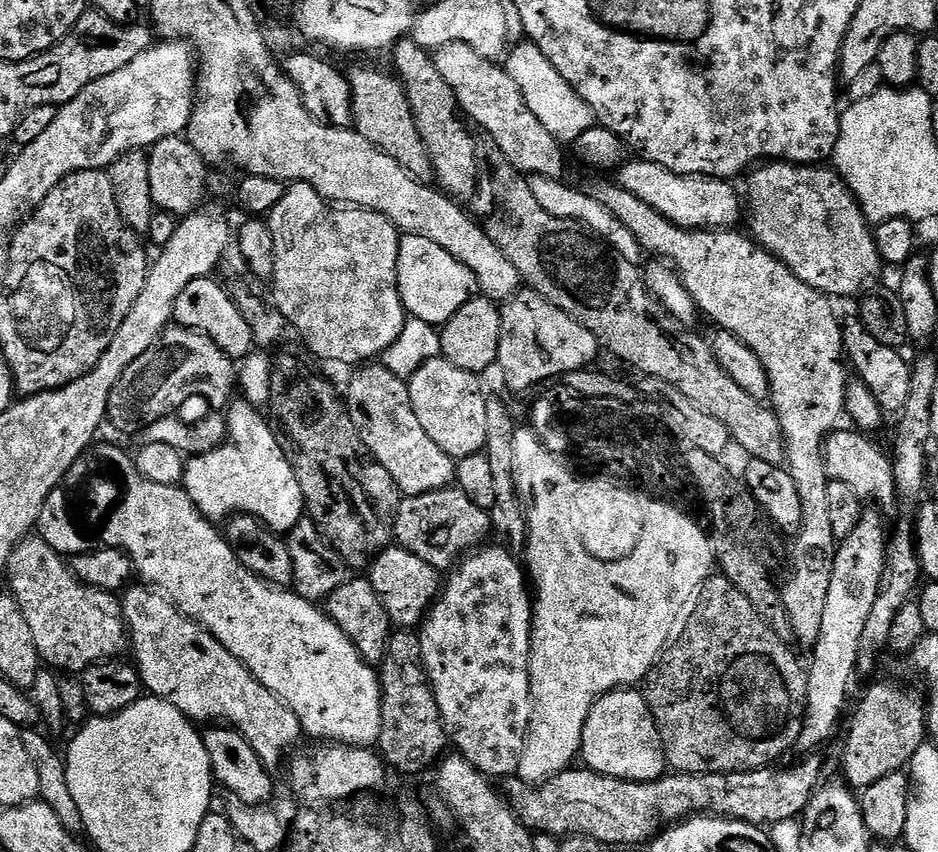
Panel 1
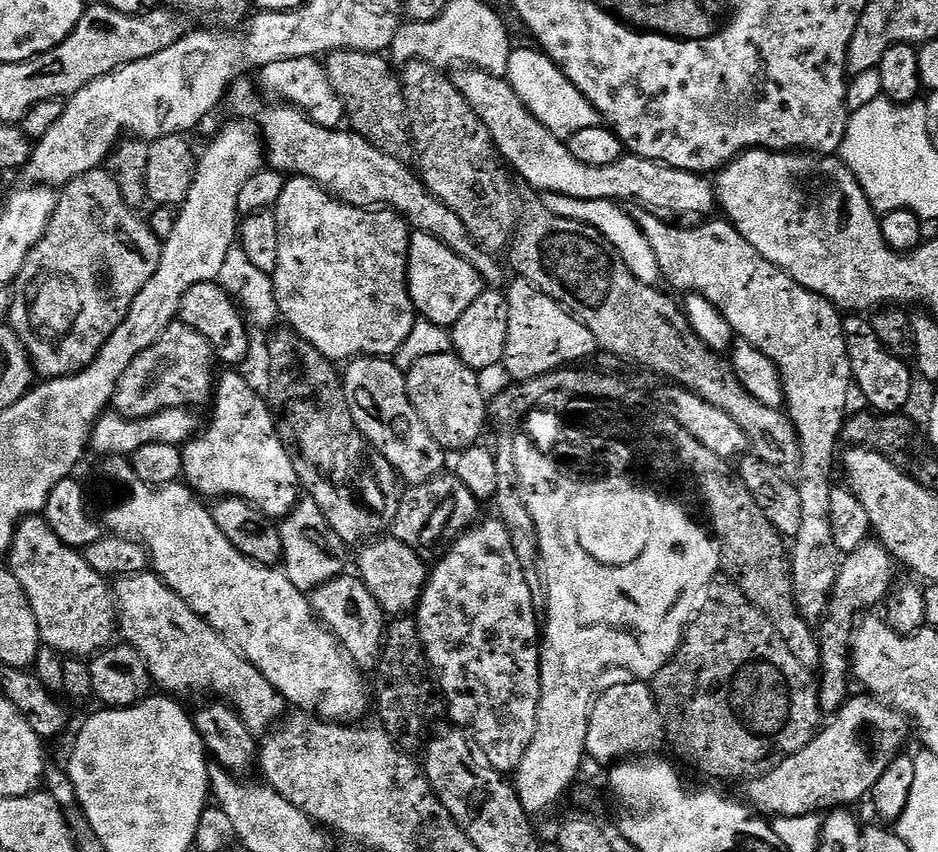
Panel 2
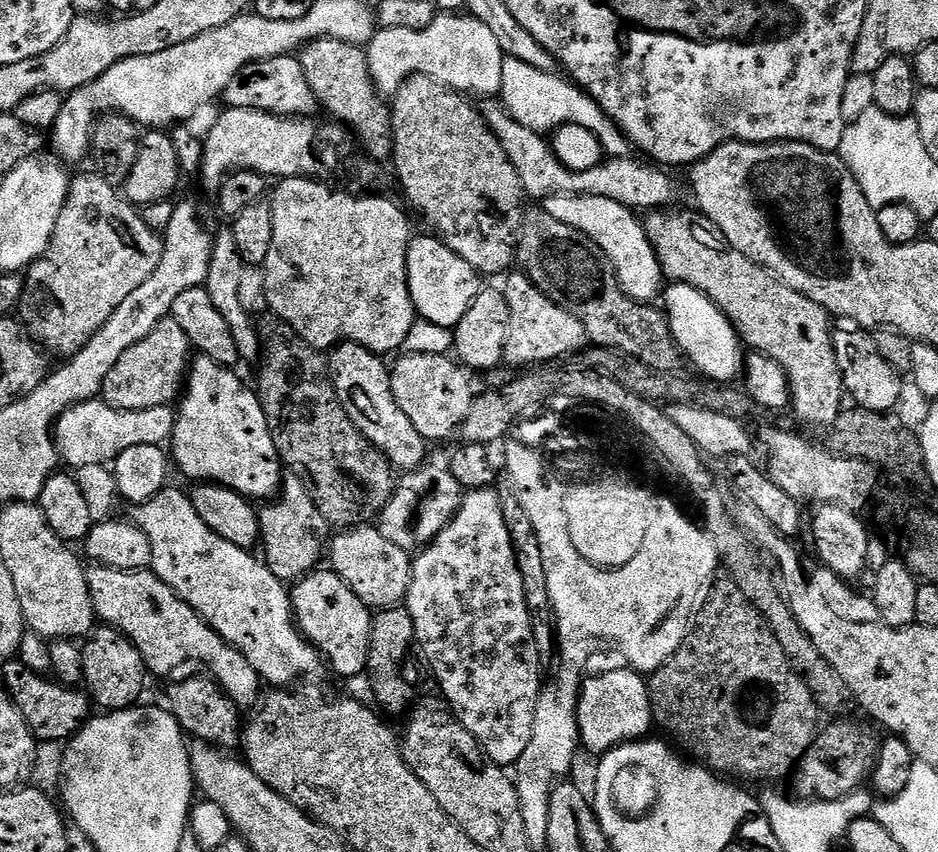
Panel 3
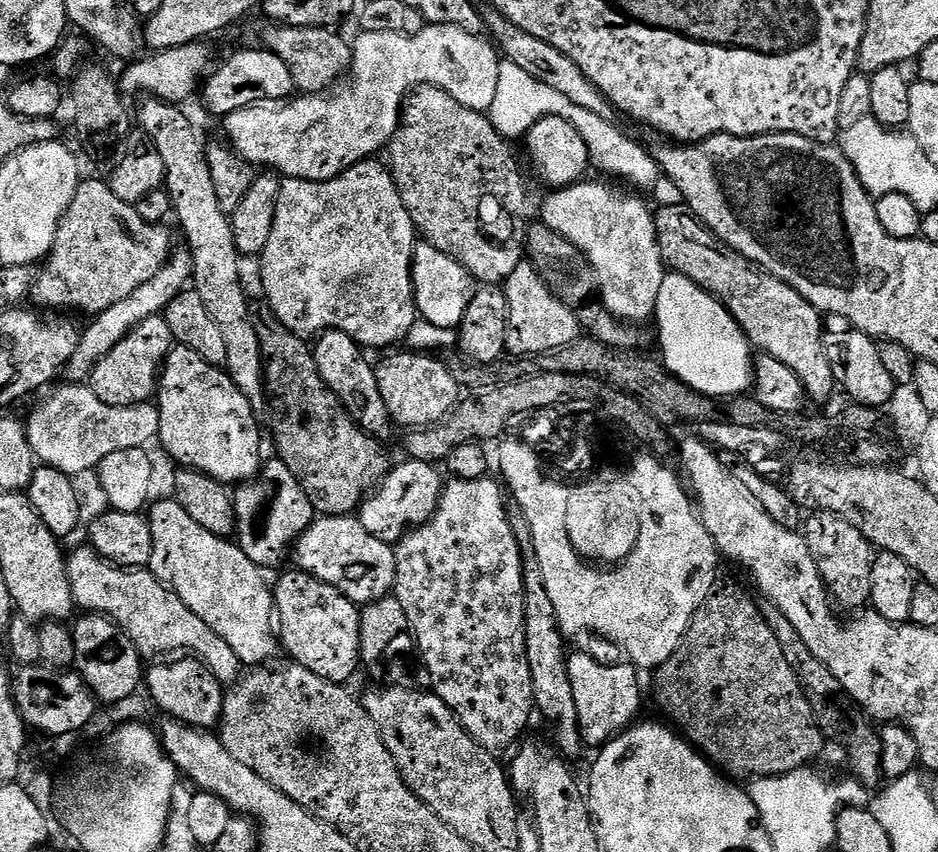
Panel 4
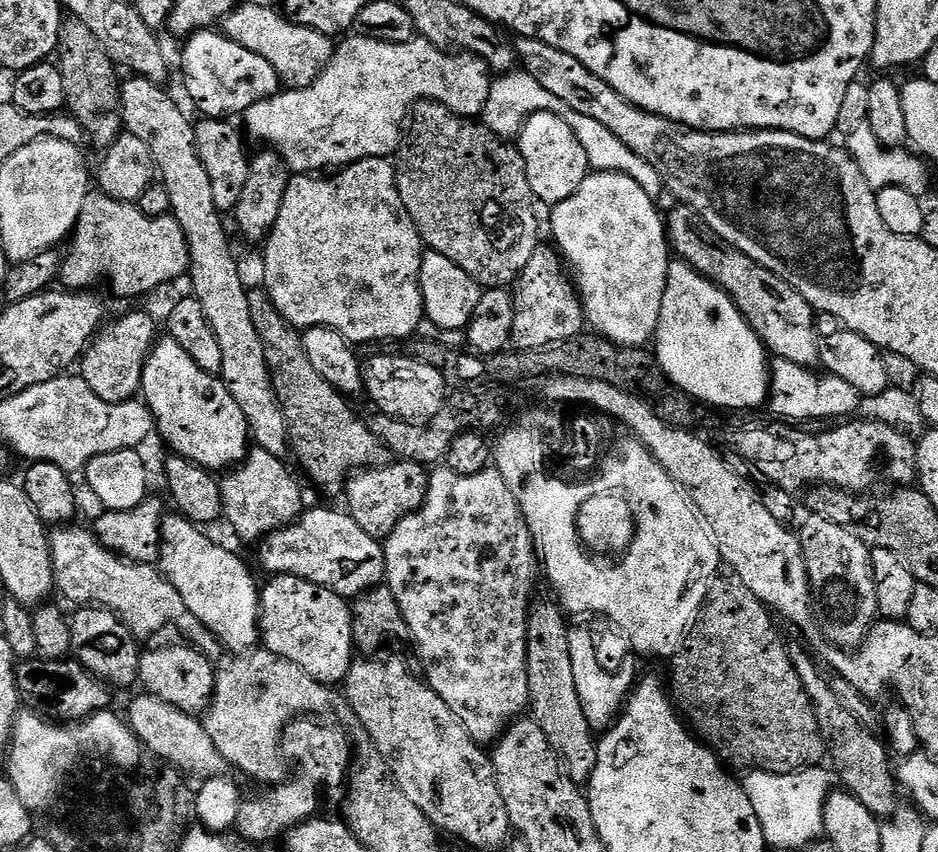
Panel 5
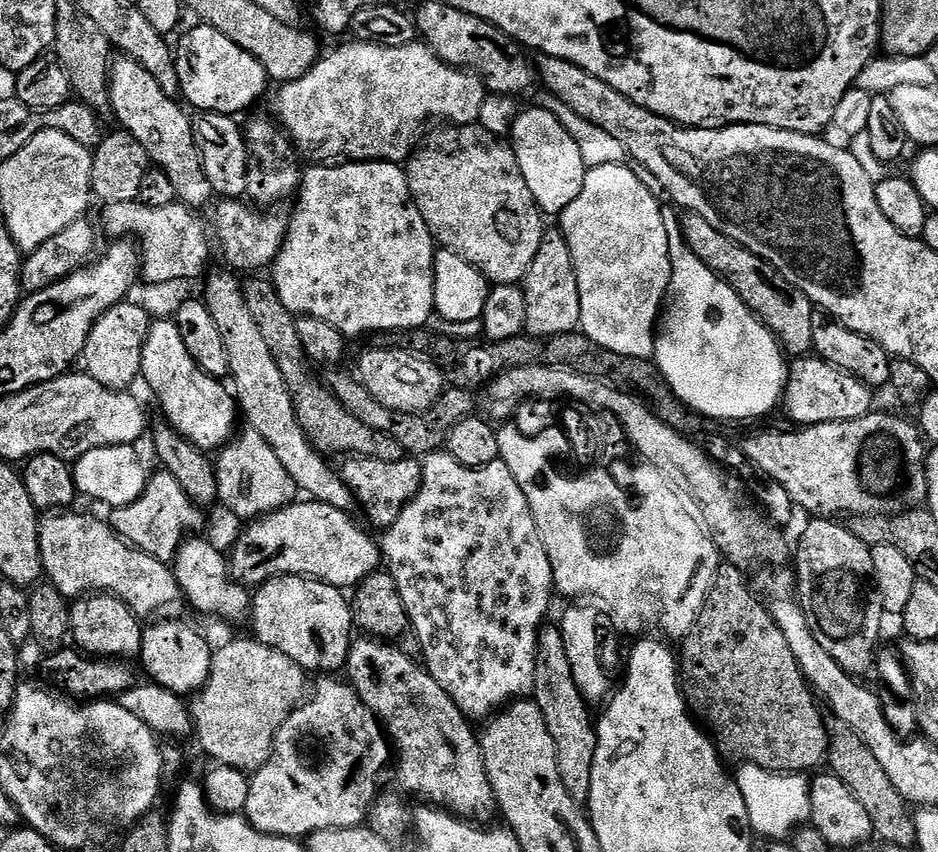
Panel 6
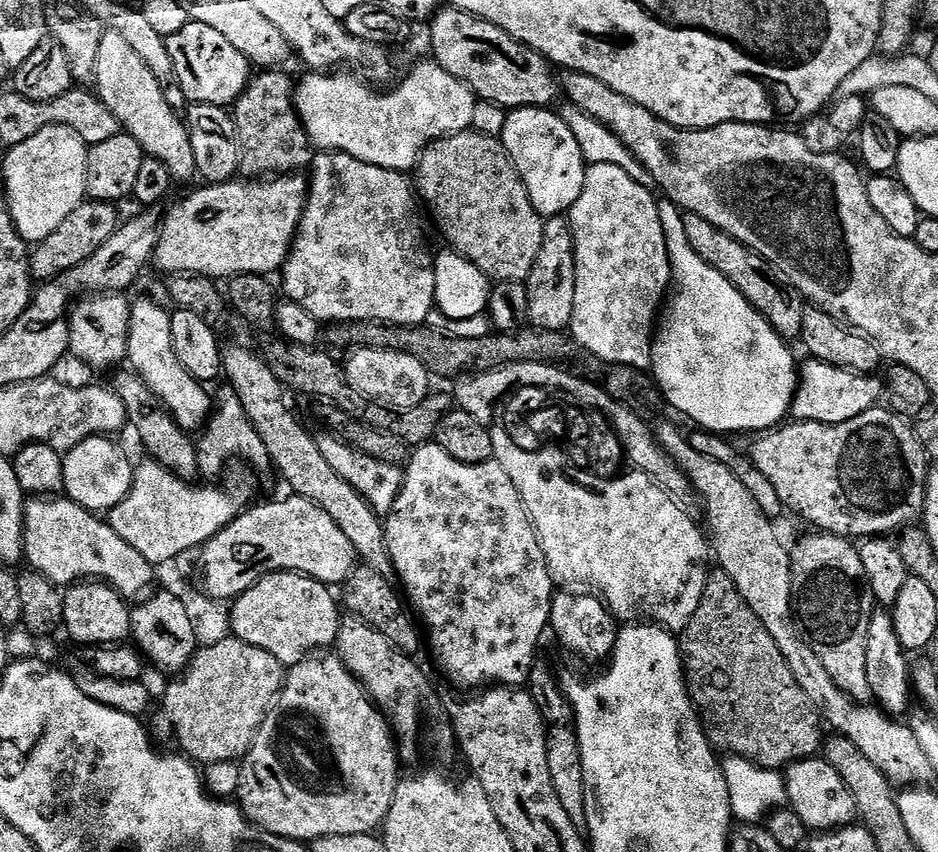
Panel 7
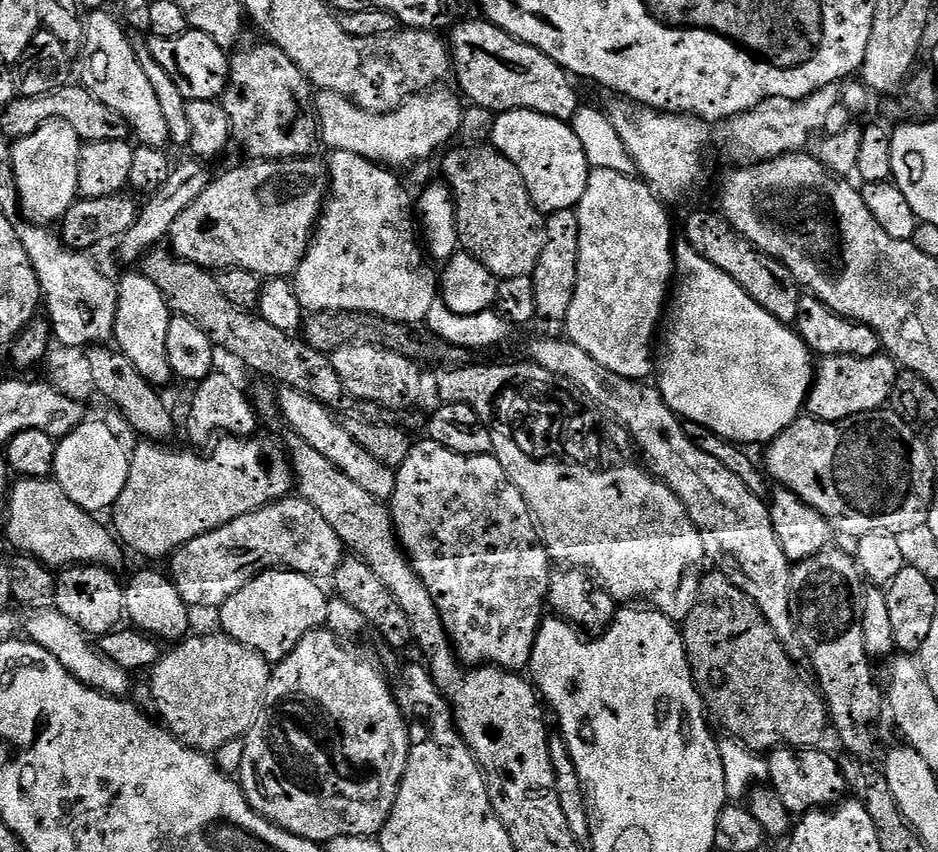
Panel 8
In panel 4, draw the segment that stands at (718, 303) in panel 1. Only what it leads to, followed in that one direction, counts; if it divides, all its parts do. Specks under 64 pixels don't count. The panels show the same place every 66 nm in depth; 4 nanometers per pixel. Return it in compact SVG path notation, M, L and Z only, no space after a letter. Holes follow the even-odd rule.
M683 203L657 207L654 219L665 265L709 292L735 318L753 349L770 354L770 358L778 358L778 362L790 366L790 370L798 374L809 401L826 403L838 385L828 351L824 348L826 327L820 321L823 319L819 310L806 302L798 290L719 240Z

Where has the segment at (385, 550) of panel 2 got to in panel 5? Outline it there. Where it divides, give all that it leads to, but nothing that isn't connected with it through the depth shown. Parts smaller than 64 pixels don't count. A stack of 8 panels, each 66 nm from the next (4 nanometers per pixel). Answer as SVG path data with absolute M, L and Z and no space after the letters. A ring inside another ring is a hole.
M312 508L286 527L270 532L259 541L260 564L268 574L297 576L306 582L326 586L339 596L355 598L386 580L386 558L381 541L370 538L347 511Z

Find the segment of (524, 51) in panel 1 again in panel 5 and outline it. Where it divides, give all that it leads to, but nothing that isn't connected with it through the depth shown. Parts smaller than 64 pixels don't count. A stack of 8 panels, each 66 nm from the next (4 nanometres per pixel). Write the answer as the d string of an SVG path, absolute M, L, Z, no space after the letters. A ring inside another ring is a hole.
M523 70L506 72L493 79L490 98L486 98L482 123L495 136L512 142L520 135L524 123L540 111L556 114L558 118L562 118L563 122L566 122L567 126L570 126L571 130L574 130L574 134L582 144L589 169L592 172L626 174L630 178L634 178L634 182L638 182L638 186L642 186L642 190L646 190L646 194L653 198L659 197L659 192L665 191L660 175L654 170L654 166L650 166L650 162L638 158L638 154L634 154L634 150L630 150L621 140L614 138L614 134L610 134L610 130L606 130L606 126L594 122L594 118L586 118L586 114L578 114L578 110L570 110L570 106L566 106L566 102L554 98L554 94L550 94L550 90L545 90L539 82L534 82L534 78L530 78L530 74L526 74Z

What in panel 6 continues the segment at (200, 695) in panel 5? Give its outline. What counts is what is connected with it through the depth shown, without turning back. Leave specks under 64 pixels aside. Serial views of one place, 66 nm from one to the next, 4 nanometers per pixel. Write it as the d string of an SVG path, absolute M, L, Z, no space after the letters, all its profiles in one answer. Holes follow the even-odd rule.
M156 618L152 624L141 631L139 667L149 681L181 698L191 697L204 687L208 680L210 666L212 665L213 645L208 645L194 629L180 620L160 620Z

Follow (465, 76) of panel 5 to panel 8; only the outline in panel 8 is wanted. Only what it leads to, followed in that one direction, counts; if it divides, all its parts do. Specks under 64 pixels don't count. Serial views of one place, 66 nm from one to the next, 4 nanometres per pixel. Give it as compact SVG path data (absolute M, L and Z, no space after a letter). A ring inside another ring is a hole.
M425 90L409 96L402 106L387 112L385 116L373 116L344 96L320 92L314 100L319 139L323 143L325 140L329 149L358 154L367 160L375 160L381 166L412 164L415 160L422 160L438 148L451 145L452 139L457 139L465 110L461 97L455 91L432 91L436 90Z

